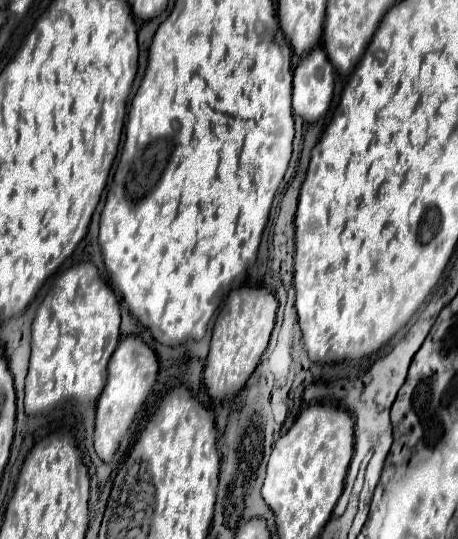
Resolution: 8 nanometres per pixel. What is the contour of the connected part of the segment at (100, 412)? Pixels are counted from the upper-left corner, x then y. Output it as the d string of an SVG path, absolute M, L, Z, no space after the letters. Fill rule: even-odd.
M127 336L119 342L117 350L109 360L109 376L107 384L97 400L97 420L95 420L95 452L103 462L111 462L119 440L129 430L135 414L141 410L145 398L149 396L155 378L157 378L157 356L155 352L139 338Z

